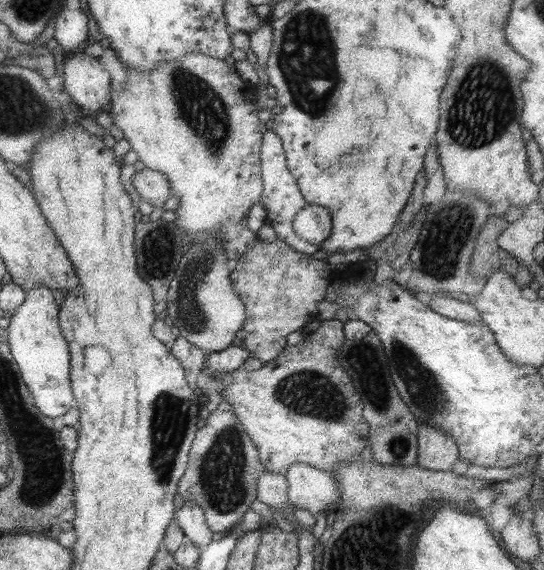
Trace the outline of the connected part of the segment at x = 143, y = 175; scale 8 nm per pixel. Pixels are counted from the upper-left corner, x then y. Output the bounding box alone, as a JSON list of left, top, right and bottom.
[131,168,173,220]

